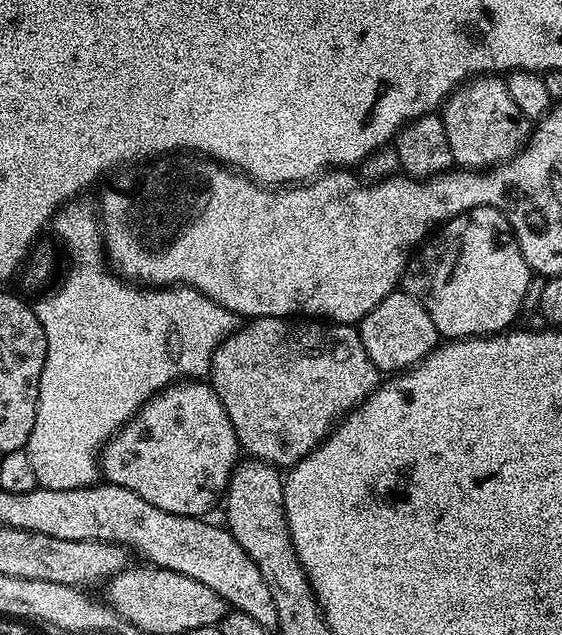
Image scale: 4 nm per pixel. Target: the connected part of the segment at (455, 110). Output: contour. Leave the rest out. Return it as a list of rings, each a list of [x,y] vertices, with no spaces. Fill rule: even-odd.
[[[476,76],[444,99],[442,117],[452,161],[465,170],[483,171],[512,158],[530,137],[530,120],[514,104],[507,81],[500,76]]]

